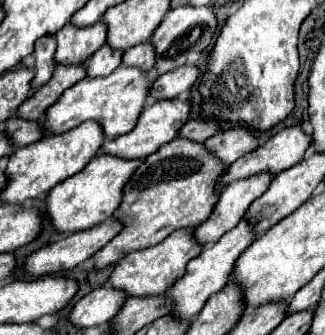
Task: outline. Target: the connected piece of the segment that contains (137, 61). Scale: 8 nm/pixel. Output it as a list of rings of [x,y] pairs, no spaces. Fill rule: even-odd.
[[[142,43],[142,45],[136,45],[128,51],[124,51],[122,65],[136,67],[142,73],[148,73],[154,67],[154,47],[150,43]]]

